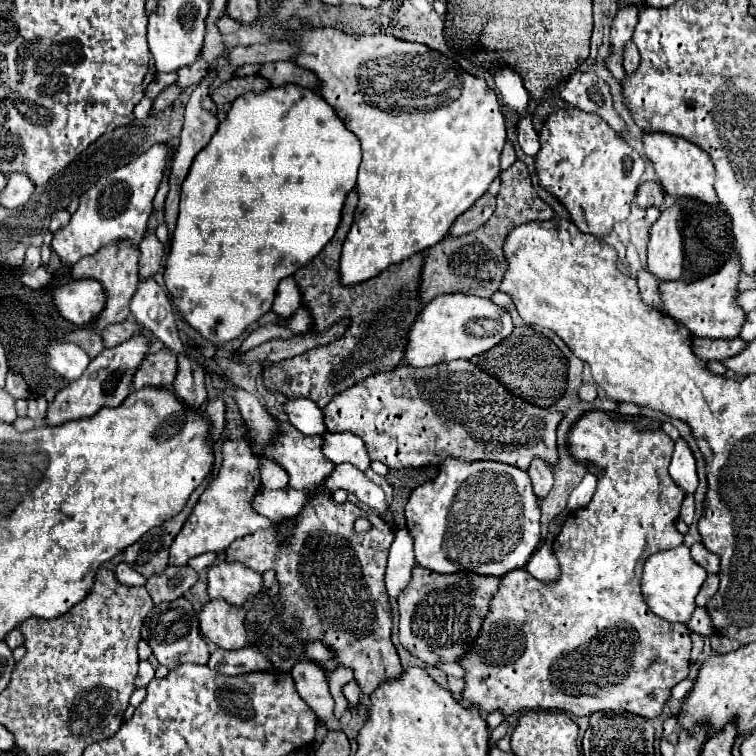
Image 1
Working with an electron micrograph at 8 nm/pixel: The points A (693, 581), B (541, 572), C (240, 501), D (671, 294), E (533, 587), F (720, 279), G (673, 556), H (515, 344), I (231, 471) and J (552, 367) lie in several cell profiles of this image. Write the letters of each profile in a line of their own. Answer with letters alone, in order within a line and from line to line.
A G
B
C I
D F
E
H J

